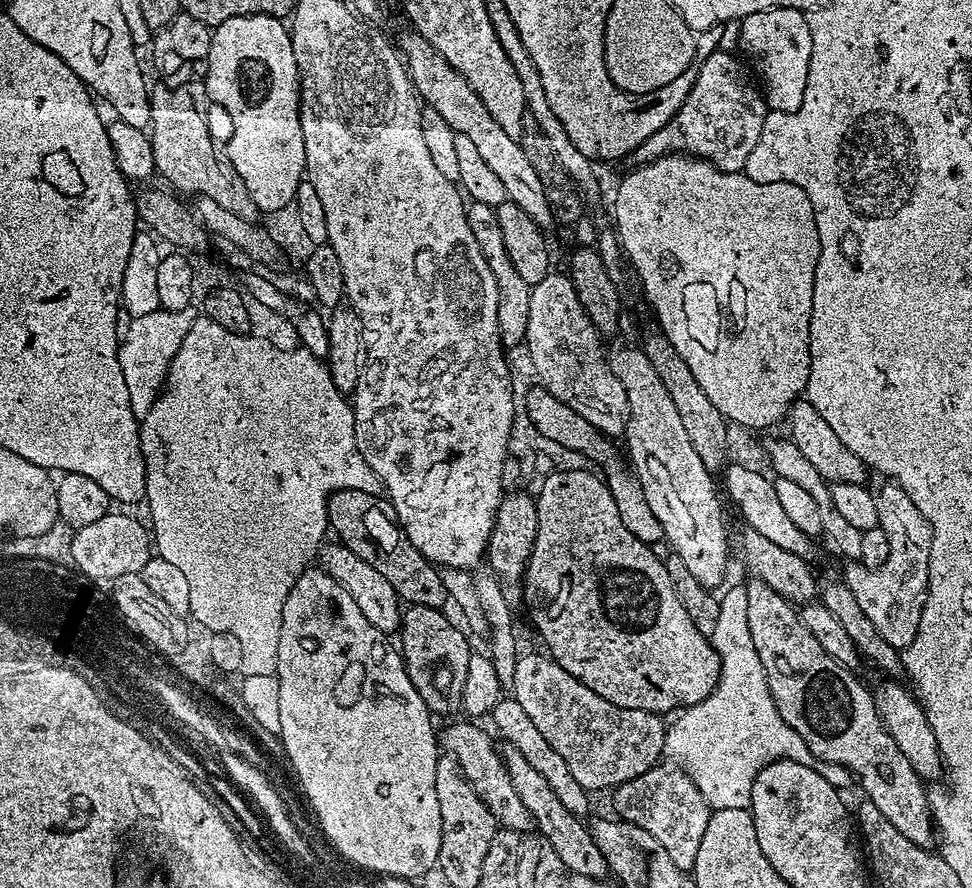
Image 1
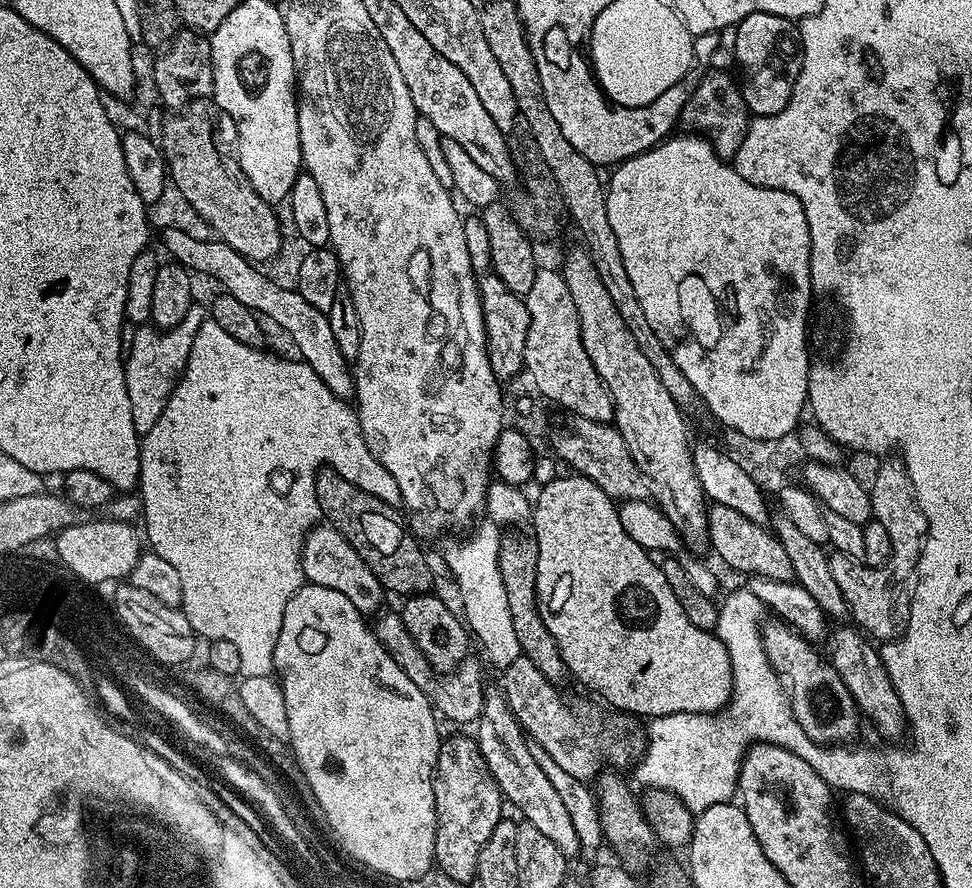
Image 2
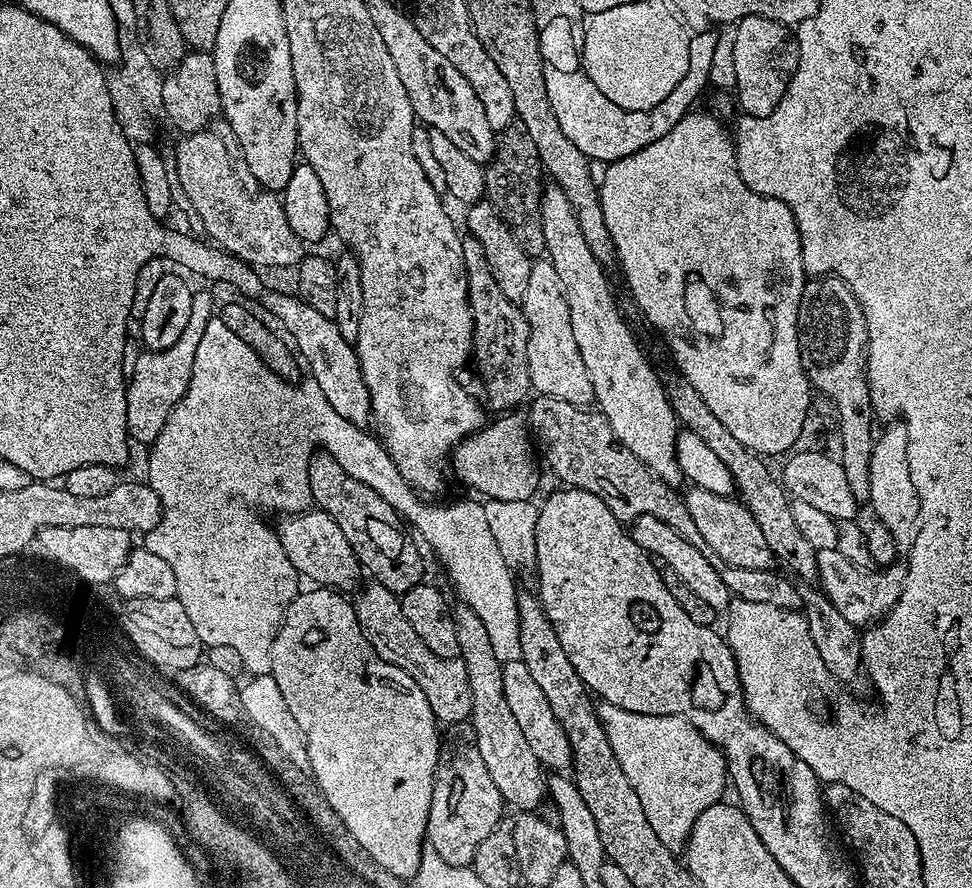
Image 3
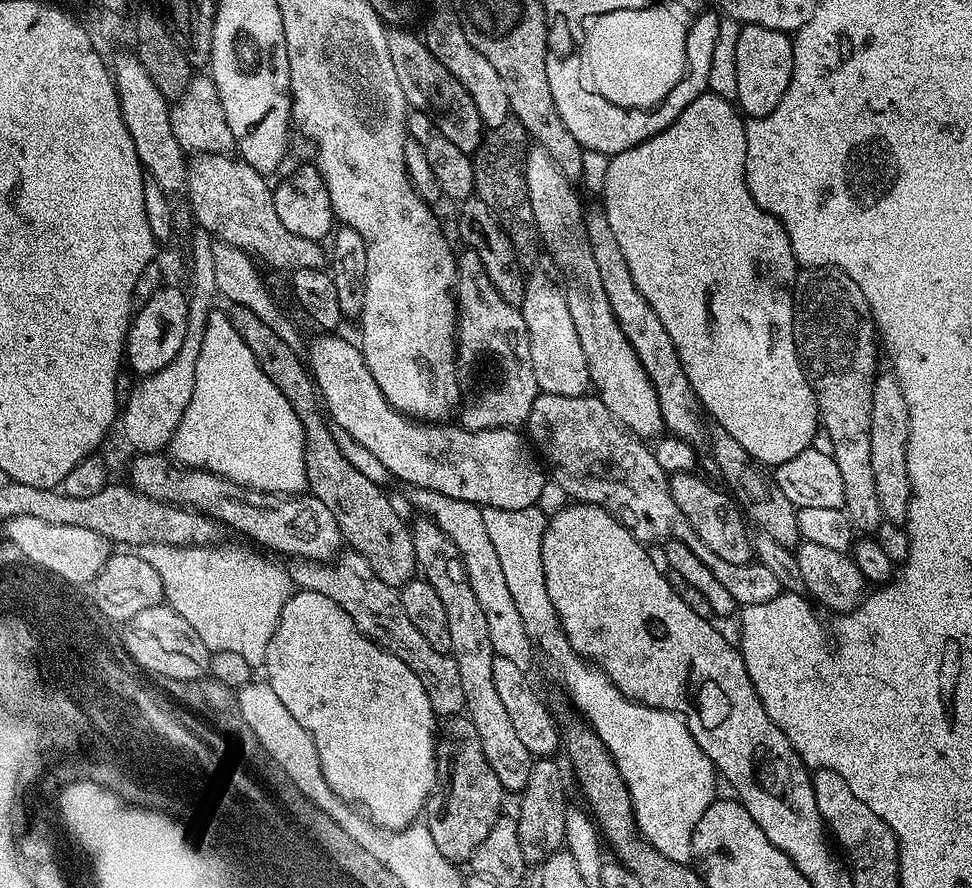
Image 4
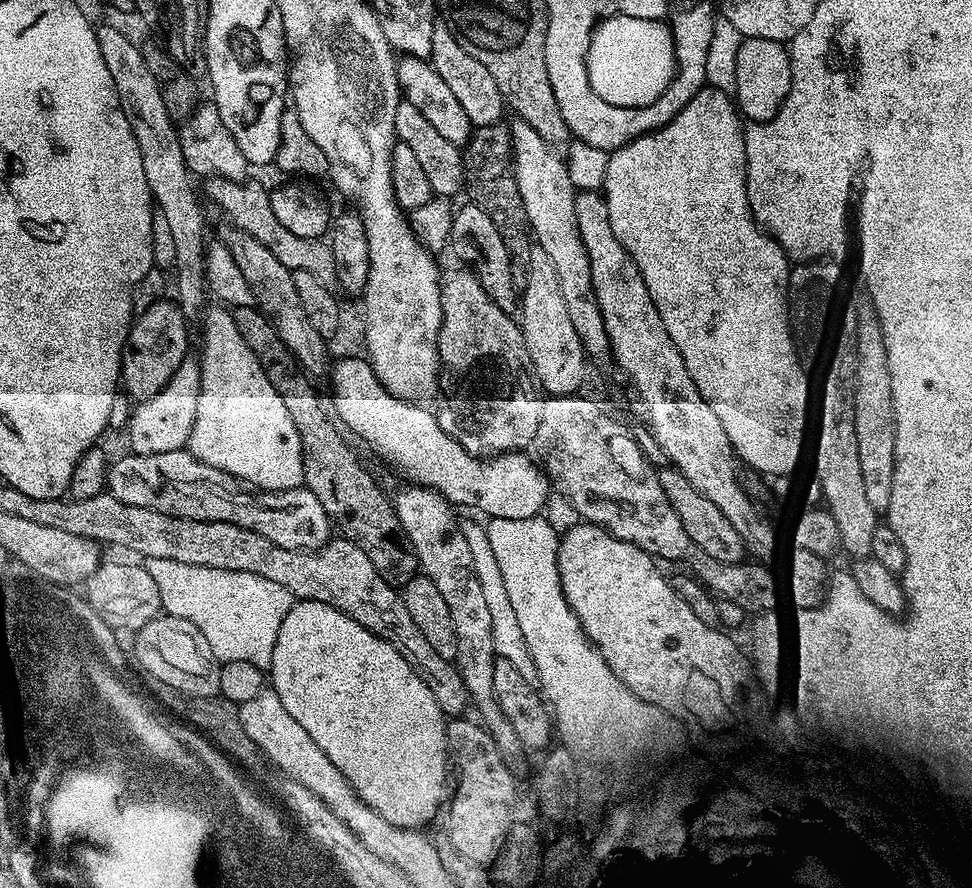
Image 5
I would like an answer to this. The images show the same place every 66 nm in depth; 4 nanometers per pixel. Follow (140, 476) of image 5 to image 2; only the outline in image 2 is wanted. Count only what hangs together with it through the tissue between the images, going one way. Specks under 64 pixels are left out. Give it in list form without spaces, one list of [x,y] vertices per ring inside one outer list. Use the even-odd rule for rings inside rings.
[[[331,526],[313,528],[304,537],[304,548],[300,552],[300,561],[307,583],[330,586],[330,590],[338,590],[338,594],[346,594],[346,598],[354,602],[359,612],[376,614],[381,611],[380,599],[386,596],[385,589],[381,588],[374,570],[370,570],[370,566],[362,562],[358,550],[354,550],[354,546],[350,546],[350,542],[346,542],[344,535],[336,528]]]

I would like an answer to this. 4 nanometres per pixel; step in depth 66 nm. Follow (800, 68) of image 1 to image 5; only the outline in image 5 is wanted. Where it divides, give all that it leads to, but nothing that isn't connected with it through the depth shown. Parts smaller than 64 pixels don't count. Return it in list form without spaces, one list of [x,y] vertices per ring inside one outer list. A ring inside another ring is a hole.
[[[744,38],[736,59],[736,90],[734,103],[748,122],[773,120],[784,105],[792,81],[792,58],[781,41],[770,38]]]

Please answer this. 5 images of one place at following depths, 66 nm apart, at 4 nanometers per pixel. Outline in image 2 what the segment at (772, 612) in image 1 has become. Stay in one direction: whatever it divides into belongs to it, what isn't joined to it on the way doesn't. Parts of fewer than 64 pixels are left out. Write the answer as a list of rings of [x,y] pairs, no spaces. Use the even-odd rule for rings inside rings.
[[[765,623],[760,637],[770,666],[788,683],[792,713],[809,738],[817,744],[829,746],[850,742],[858,732],[862,715],[846,684],[834,666],[823,655],[815,652],[813,645],[805,640],[795,628],[783,623]]]

